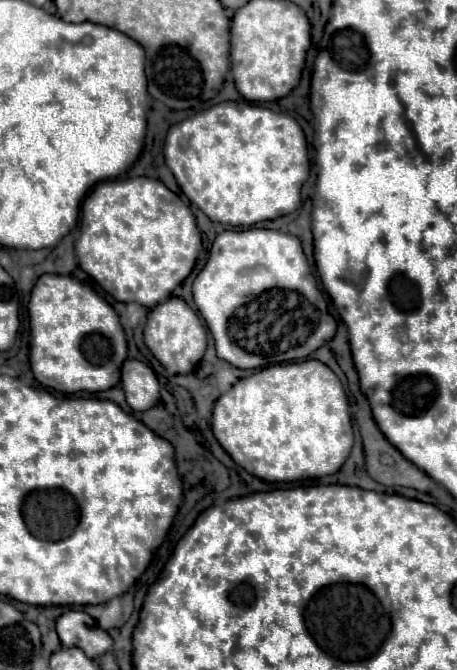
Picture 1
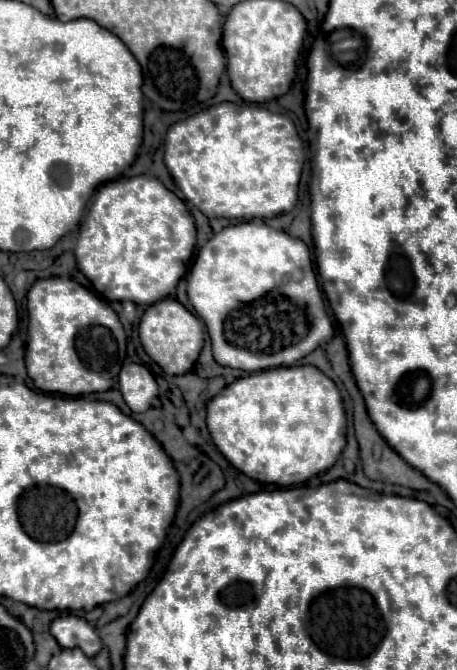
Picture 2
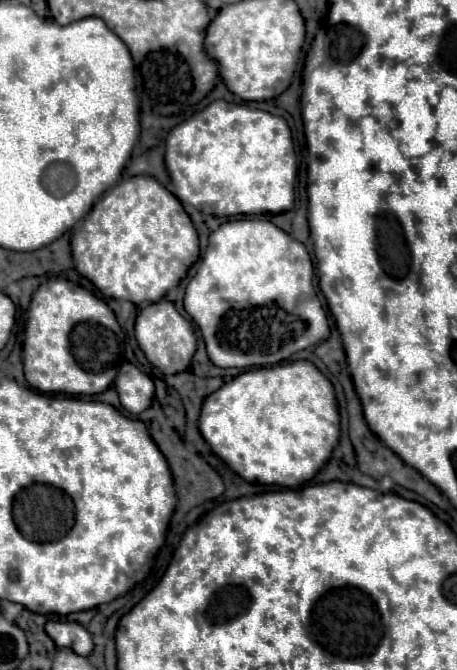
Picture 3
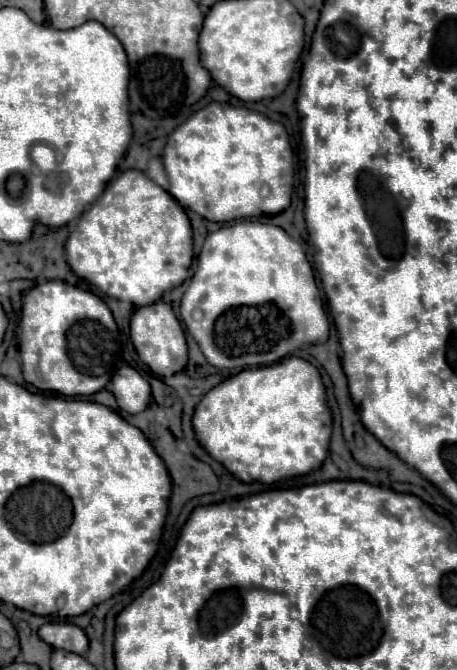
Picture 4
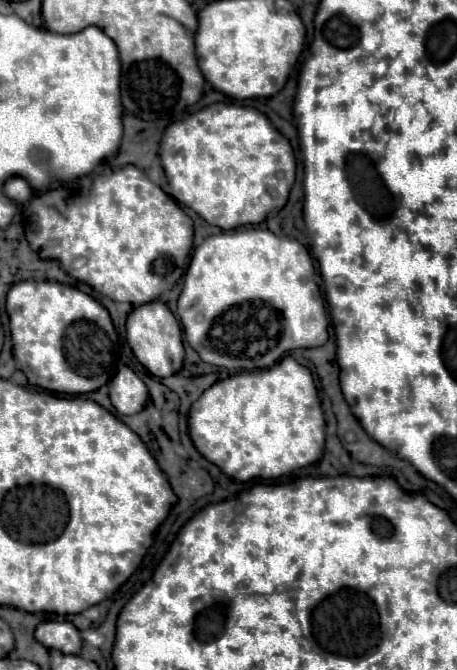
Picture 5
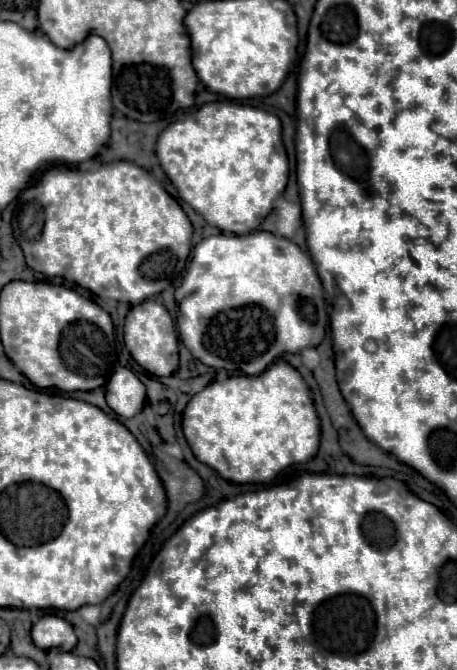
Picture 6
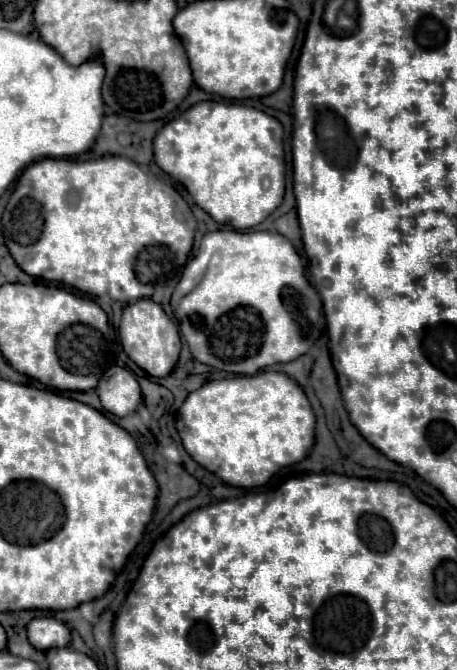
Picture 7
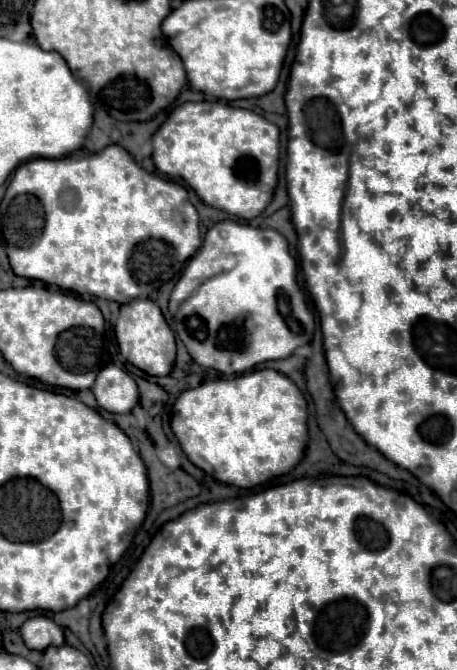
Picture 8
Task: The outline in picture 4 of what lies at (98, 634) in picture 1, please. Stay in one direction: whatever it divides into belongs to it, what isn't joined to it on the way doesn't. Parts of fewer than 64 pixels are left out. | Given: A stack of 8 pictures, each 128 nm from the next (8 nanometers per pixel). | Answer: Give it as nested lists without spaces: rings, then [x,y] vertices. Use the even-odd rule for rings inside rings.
[[[50,622],[40,626],[38,636],[50,644],[52,648],[62,648],[68,652],[76,652],[76,654],[86,654],[88,650],[88,638],[82,632],[82,628],[74,626],[74,624],[58,624],[58,622]]]

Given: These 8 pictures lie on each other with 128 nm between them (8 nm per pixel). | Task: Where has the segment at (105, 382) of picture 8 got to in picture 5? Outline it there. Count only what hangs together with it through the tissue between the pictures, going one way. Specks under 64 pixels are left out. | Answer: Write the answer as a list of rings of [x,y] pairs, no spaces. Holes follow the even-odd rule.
[[[122,366],[116,372],[108,388],[110,388],[112,406],[120,414],[138,414],[146,406],[148,388],[128,366]]]

